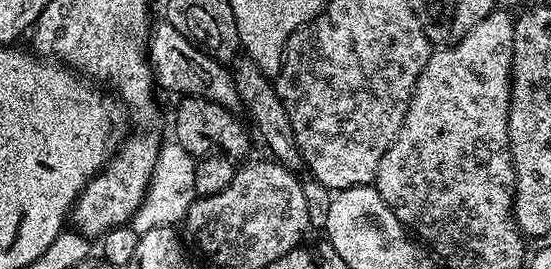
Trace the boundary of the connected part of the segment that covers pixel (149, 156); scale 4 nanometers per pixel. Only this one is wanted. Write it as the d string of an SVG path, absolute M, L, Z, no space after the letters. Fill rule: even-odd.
M136 131L124 144L121 142L115 154L76 198L70 216L71 226L76 226L84 235L103 237L110 229L125 226L132 220L148 194L161 146L162 139L152 131Z

